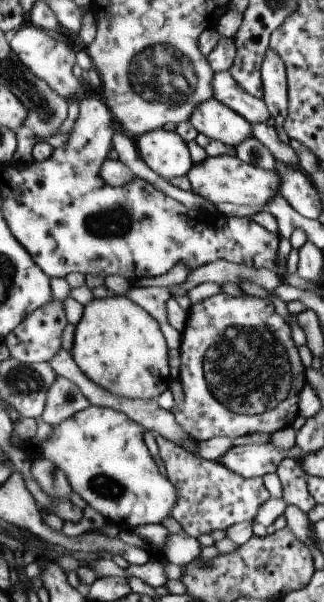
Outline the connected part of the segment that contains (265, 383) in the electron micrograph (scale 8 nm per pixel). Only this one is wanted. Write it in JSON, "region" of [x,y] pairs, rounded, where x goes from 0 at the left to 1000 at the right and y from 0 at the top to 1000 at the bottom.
{"region":[[[704,487],[642,493],[614,503],[605,503],[583,513],[580,537],[574,537],[574,550],[562,555],[556,568],[556,626],[552,633],[562,640],[565,664],[528,679],[537,686],[556,709],[577,716],[602,731],[636,733],[676,726],[753,726],[753,723],[778,723],[778,719],[821,719],[836,724],[843,719],[901,709],[914,693],[920,693],[920,666],[926,666],[926,650],[932,643],[948,641],[944,611],[932,606],[920,576],[901,563],[901,543],[877,533],[870,523],[858,523],[852,510],[827,497],[799,497],[775,490],[750,488],[741,493],[716,493]]]}

